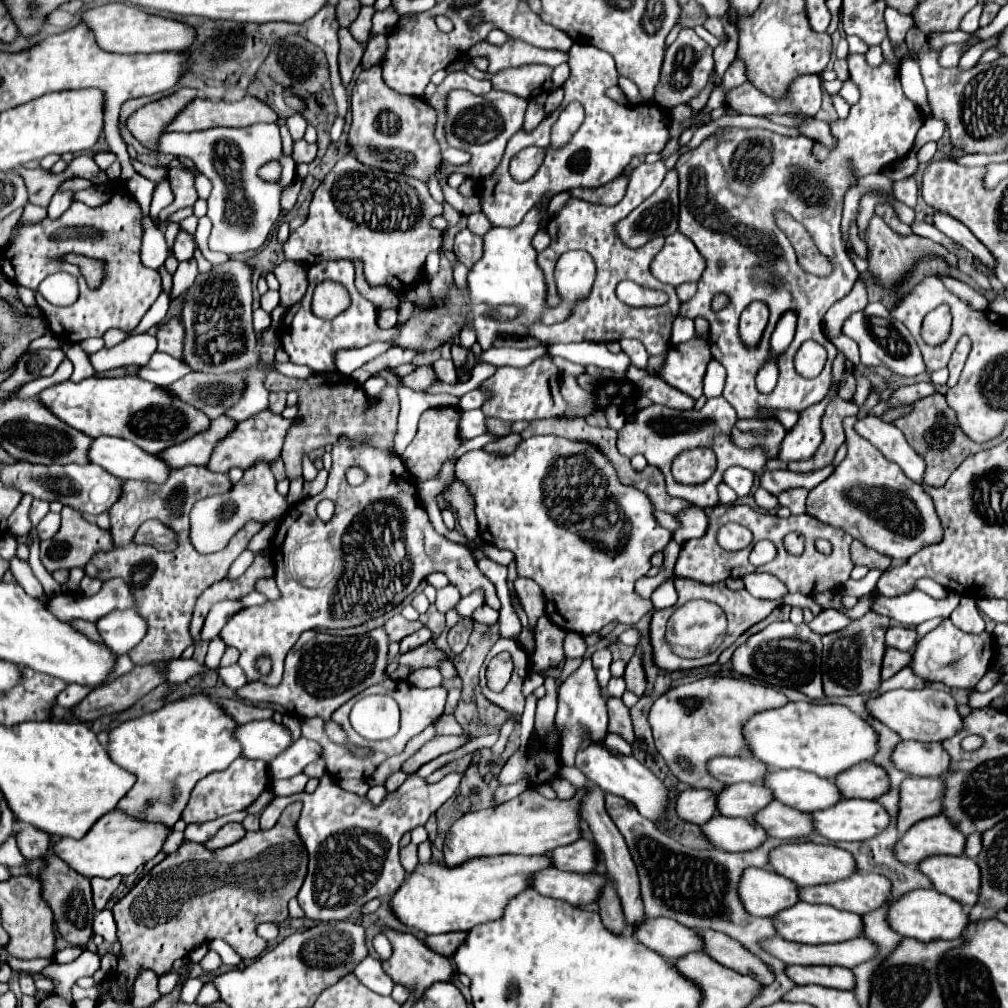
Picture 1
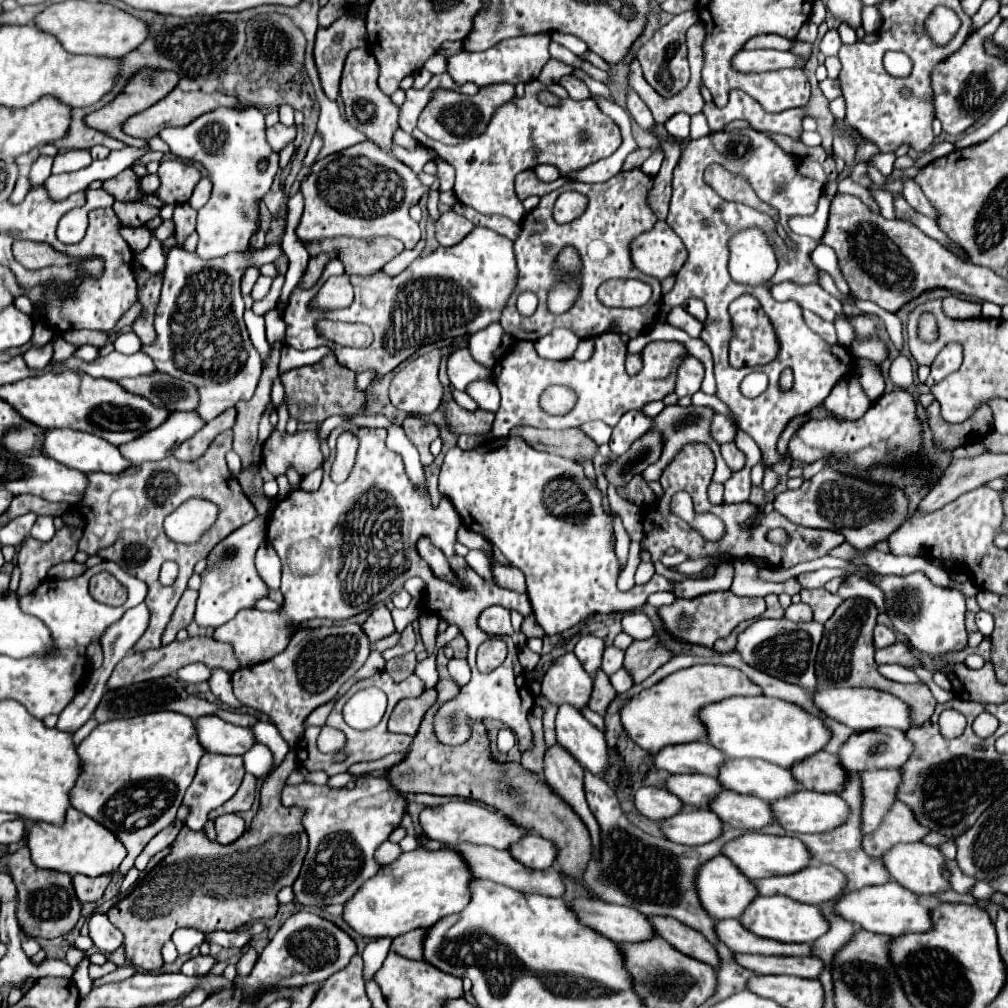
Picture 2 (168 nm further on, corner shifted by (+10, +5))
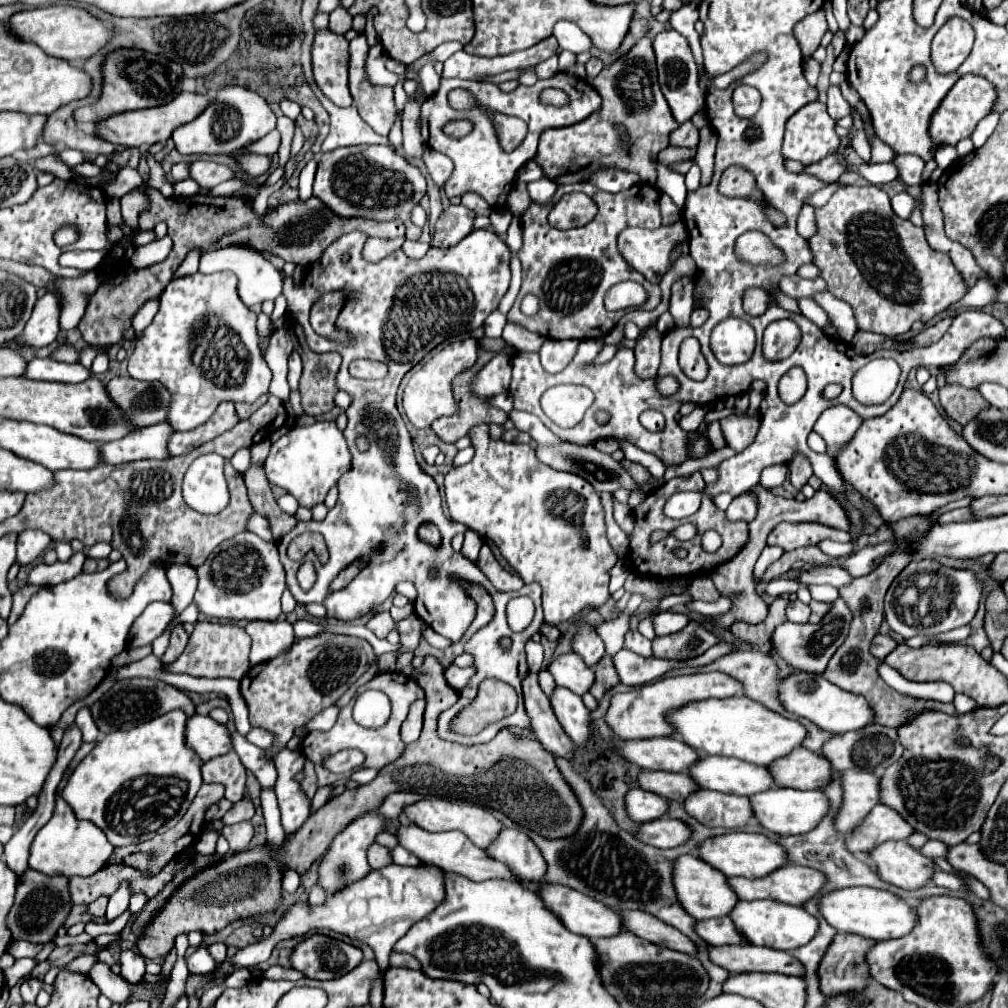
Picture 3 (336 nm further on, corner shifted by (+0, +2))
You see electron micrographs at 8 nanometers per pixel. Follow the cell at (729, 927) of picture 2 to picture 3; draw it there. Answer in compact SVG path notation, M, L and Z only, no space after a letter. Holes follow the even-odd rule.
M711 918L711 920L699 920L695 922L695 932L707 942L707 944L741 944L741 934L733 928L733 922L723 918Z

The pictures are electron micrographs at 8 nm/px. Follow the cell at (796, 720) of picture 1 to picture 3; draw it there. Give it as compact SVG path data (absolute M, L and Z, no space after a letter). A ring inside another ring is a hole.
M745 696L731 698L707 698L689 702L665 714L665 720L673 728L673 734L697 750L697 754L711 756L733 756L751 764L769 766L773 760L789 754L795 746L801 746L805 728L797 720L787 720L755 700L745 700Z

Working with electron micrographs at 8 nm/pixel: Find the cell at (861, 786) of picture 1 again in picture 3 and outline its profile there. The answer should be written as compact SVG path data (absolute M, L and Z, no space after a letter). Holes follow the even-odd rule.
M803 746L793 748L783 758L777 758L769 764L769 772L779 788L797 788L797 790L817 790L831 776L829 762Z

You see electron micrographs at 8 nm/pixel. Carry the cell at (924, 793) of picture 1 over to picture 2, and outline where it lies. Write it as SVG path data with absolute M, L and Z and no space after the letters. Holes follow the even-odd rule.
M899 769L863 771L863 831L869 835L883 823L891 805L897 801L897 789L903 781Z

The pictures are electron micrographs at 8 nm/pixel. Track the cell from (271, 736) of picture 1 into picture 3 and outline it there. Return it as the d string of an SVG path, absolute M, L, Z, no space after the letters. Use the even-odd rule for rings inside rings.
M201 714L187 718L185 744L195 750L203 762L233 750L229 730L223 724L217 724L213 718Z

